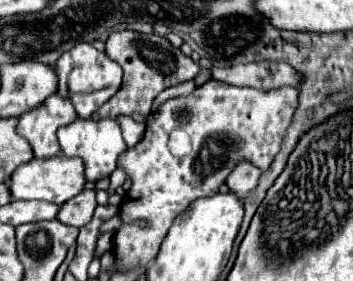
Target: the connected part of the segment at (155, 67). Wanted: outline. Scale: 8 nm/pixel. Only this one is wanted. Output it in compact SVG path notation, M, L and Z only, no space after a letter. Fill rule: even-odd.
M120 31L112 33L106 41L108 55L124 69L124 81L118 93L108 99L94 115L92 119L116 119L120 115L132 117L138 123L146 123L146 117L150 113L154 97L174 85L180 85L184 81L196 79L200 73L200 65L194 63L190 57L186 57L180 49L172 47L166 37L160 37L156 33L142 35L136 31Z

